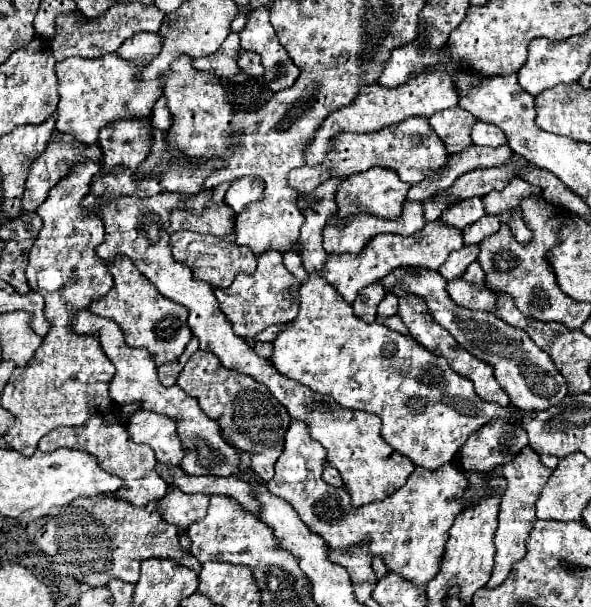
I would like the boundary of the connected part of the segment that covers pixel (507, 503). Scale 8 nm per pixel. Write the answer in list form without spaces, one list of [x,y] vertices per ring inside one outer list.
[[[525,447],[525,449],[521,449],[521,453],[517,453],[517,457],[511,463],[501,467],[501,473],[507,479],[507,491],[501,499],[499,527],[497,527],[497,533],[495,533],[495,547],[497,547],[495,567],[493,567],[491,579],[487,581],[487,587],[501,585],[507,579],[513,563],[519,561],[521,557],[525,557],[525,553],[527,553],[525,541],[529,537],[529,531],[533,529],[533,523],[537,521],[535,503],[537,503],[537,497],[541,495],[541,491],[543,491],[543,487],[545,487],[545,483],[547,483],[547,479],[553,471],[541,463],[539,455],[531,447]]]

